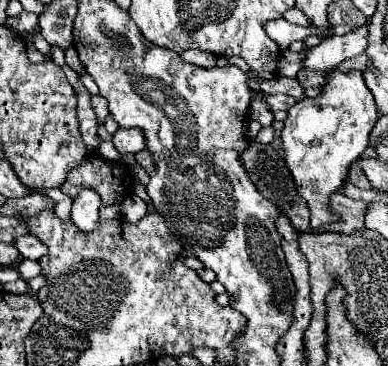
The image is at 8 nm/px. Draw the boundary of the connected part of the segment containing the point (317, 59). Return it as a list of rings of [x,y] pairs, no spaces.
[[[361,26],[345,36],[327,36],[319,46],[307,50],[301,64],[303,70],[331,72],[341,62],[363,54],[367,48],[367,26]]]

